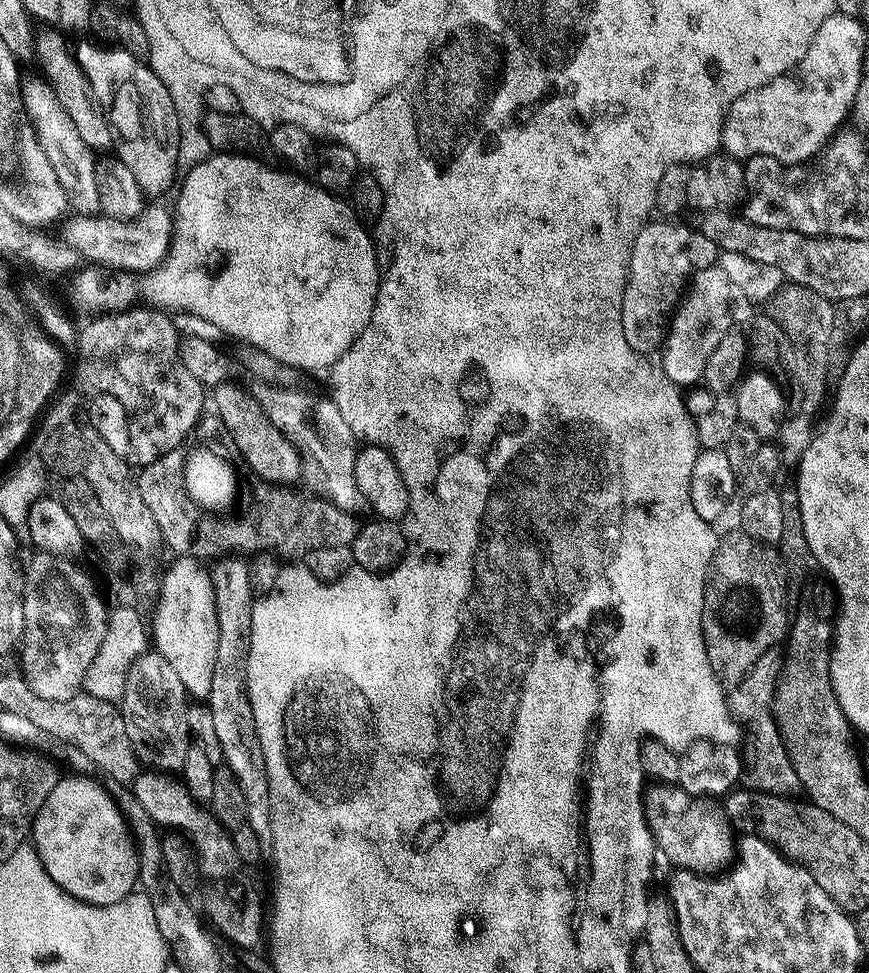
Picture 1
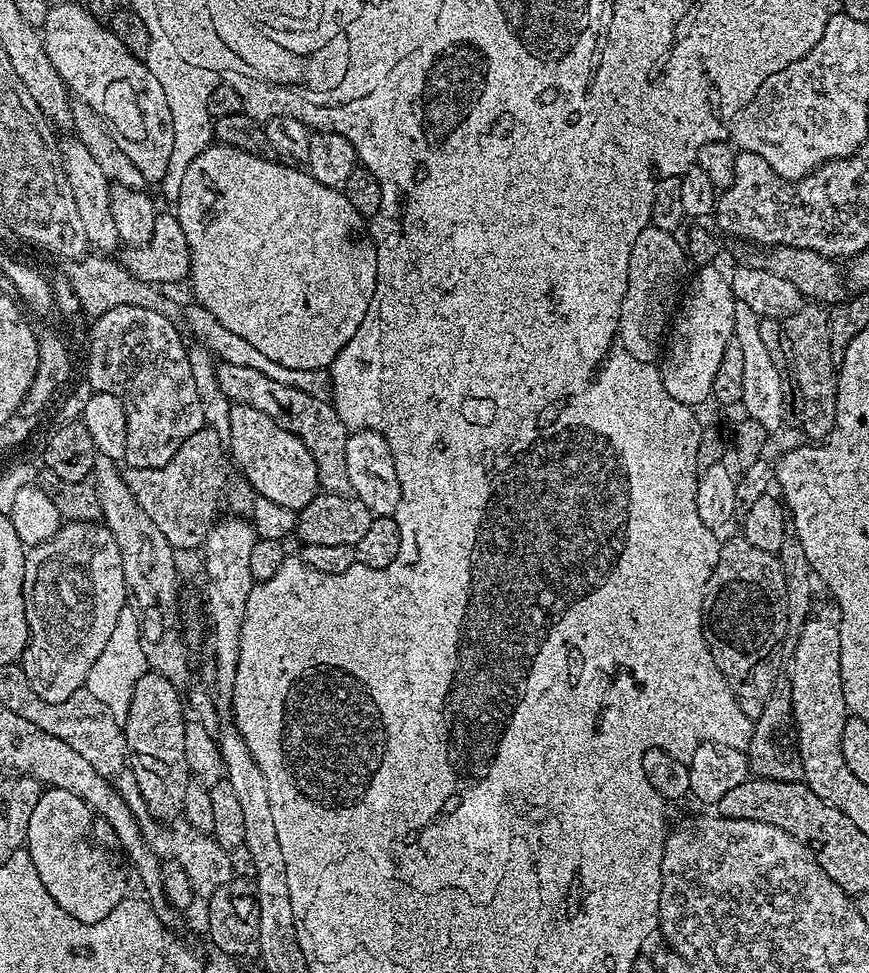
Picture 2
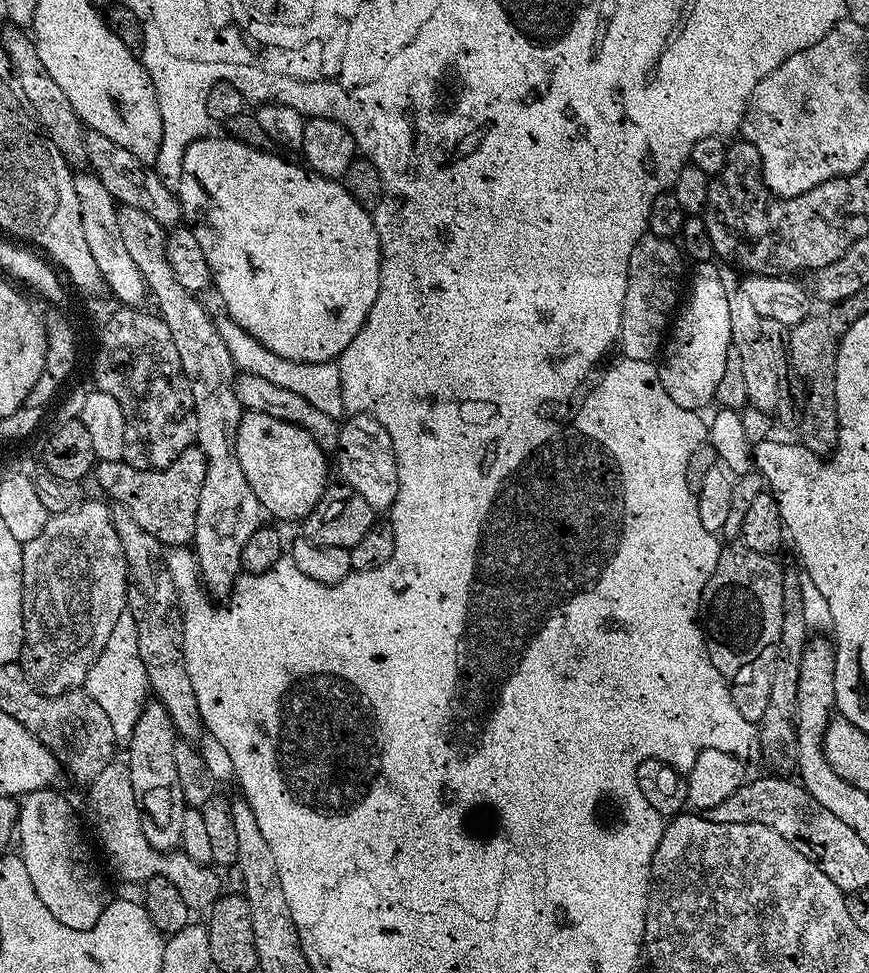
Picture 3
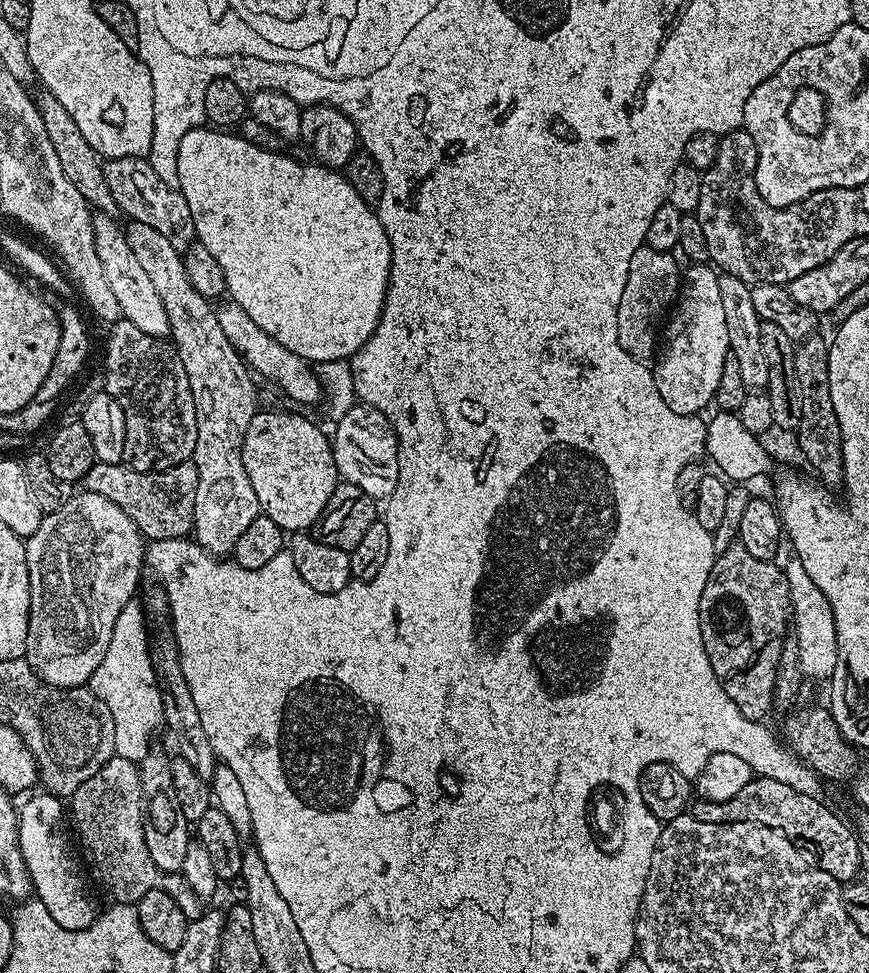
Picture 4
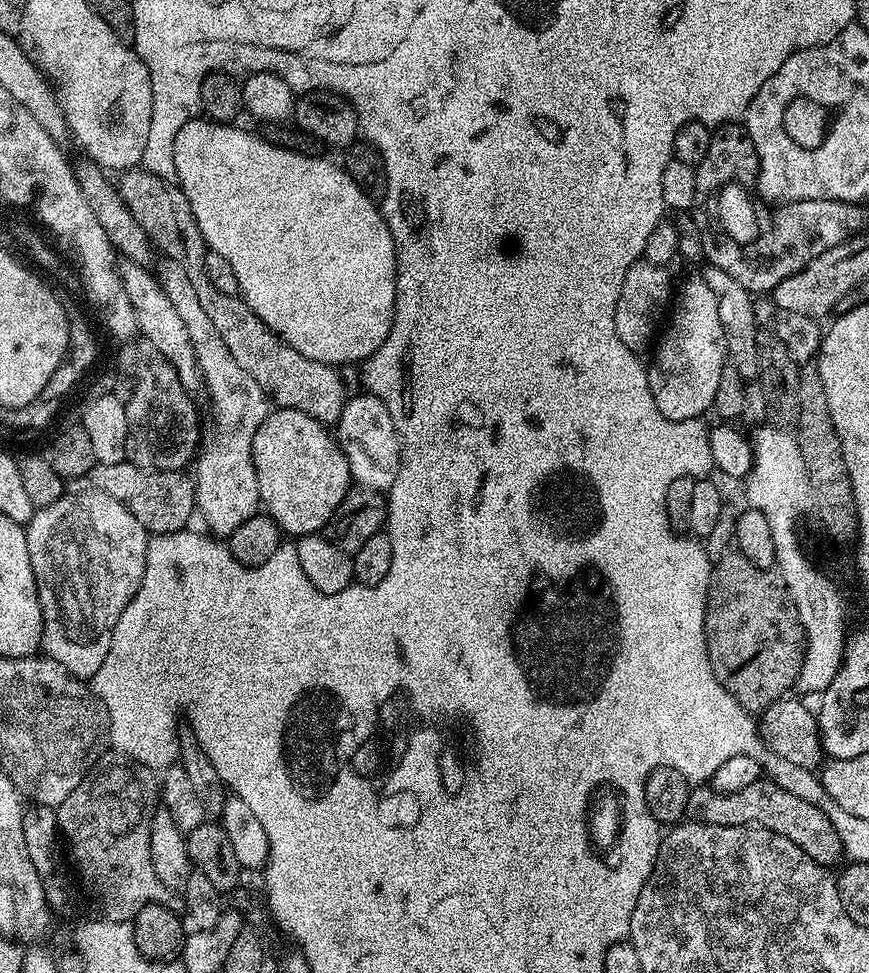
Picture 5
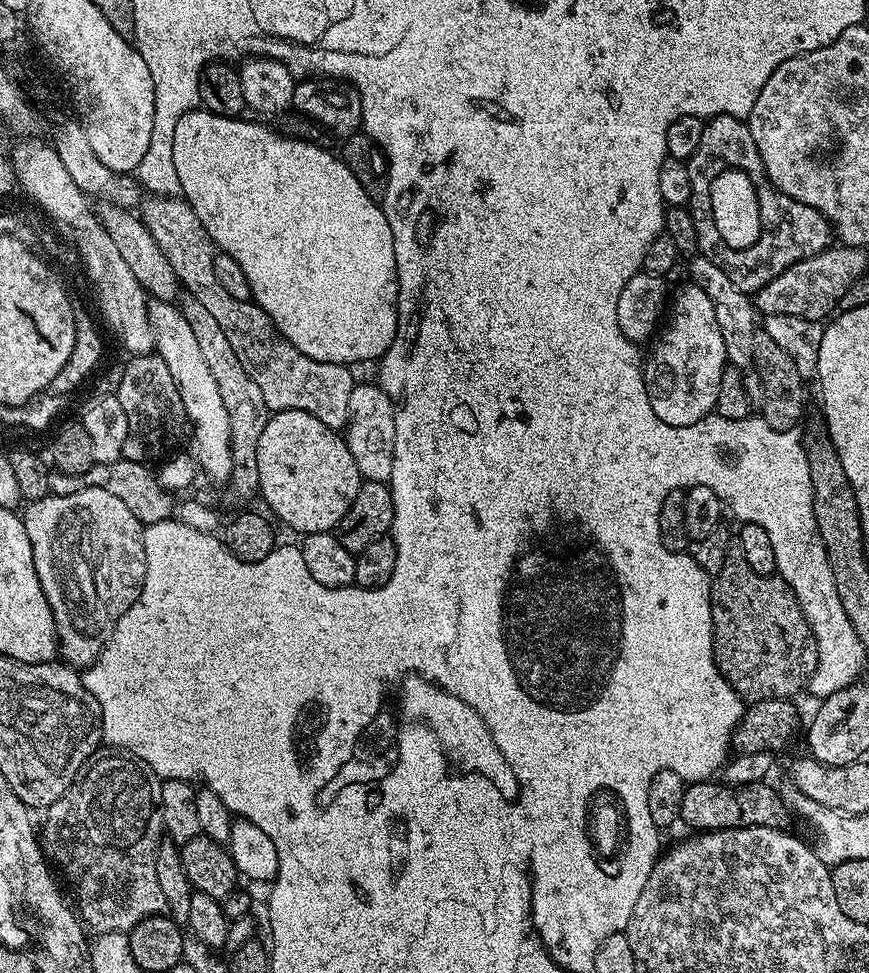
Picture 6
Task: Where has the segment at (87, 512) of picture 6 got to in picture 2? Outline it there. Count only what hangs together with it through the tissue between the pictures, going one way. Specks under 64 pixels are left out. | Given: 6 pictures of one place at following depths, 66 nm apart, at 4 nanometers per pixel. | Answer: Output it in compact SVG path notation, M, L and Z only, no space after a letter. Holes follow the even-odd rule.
M91 520L90 522L71 522L61 523L58 532L54 533L48 541L42 541L27 549L24 557L24 609L26 610L26 622L28 623L28 645L24 647L22 657L22 667L34 694L51 704L66 702L74 693L81 691L88 683L90 666L102 654L102 649L106 647L106 642L110 634L114 631L114 622L118 622L118 614L126 611L126 601L128 598L128 587L122 578L122 554L118 550L118 542L114 542L114 534L102 522Z

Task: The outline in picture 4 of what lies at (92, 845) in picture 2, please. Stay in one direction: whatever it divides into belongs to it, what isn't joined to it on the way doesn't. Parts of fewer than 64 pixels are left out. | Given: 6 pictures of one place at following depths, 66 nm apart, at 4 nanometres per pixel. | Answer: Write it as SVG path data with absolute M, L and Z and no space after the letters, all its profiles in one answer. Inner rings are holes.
M41 791L39 795L29 795L29 800L24 805L21 803L18 808L18 842L26 870L32 879L32 891L42 906L50 910L50 918L54 918L58 926L66 930L89 928L98 915L98 908L92 905L88 888L84 885L85 869L66 827L65 805L63 808L60 805L63 804L61 797L50 792Z

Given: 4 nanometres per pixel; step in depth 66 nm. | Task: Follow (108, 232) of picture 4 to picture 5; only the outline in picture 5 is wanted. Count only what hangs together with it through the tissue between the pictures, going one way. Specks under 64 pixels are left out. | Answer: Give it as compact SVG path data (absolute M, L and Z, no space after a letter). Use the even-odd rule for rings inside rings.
M124 262L119 265L118 271L122 286L126 290L126 298L130 298L130 306L134 306L134 318L139 335L149 340L171 362L187 392L199 393L202 388L200 367L194 358L194 346L190 346L190 334L186 334L186 326L174 310L170 298L166 298L159 279L143 264Z

